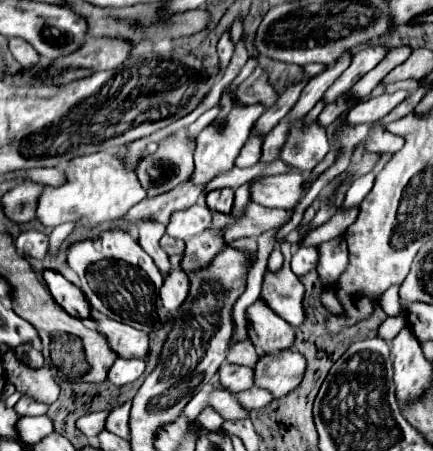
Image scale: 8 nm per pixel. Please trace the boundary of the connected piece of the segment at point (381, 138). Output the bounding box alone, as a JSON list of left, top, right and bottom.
[364,125,404,175]

